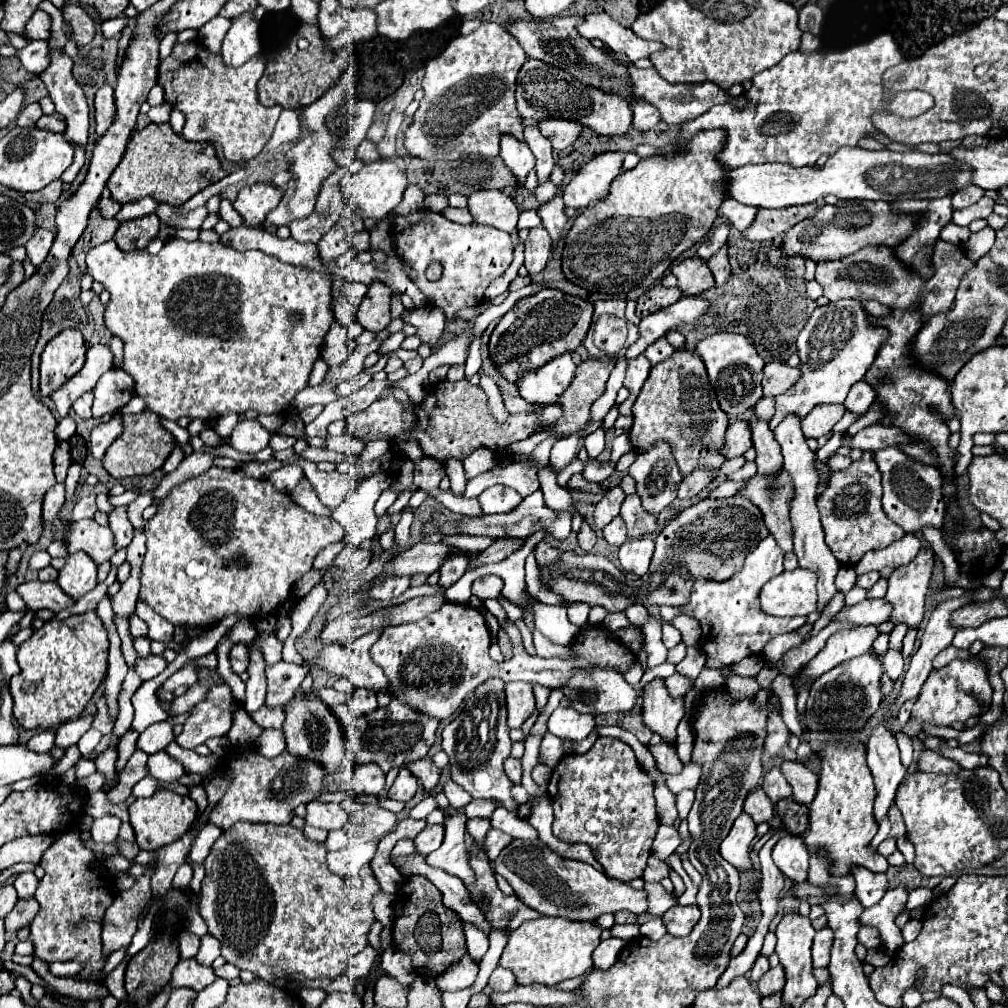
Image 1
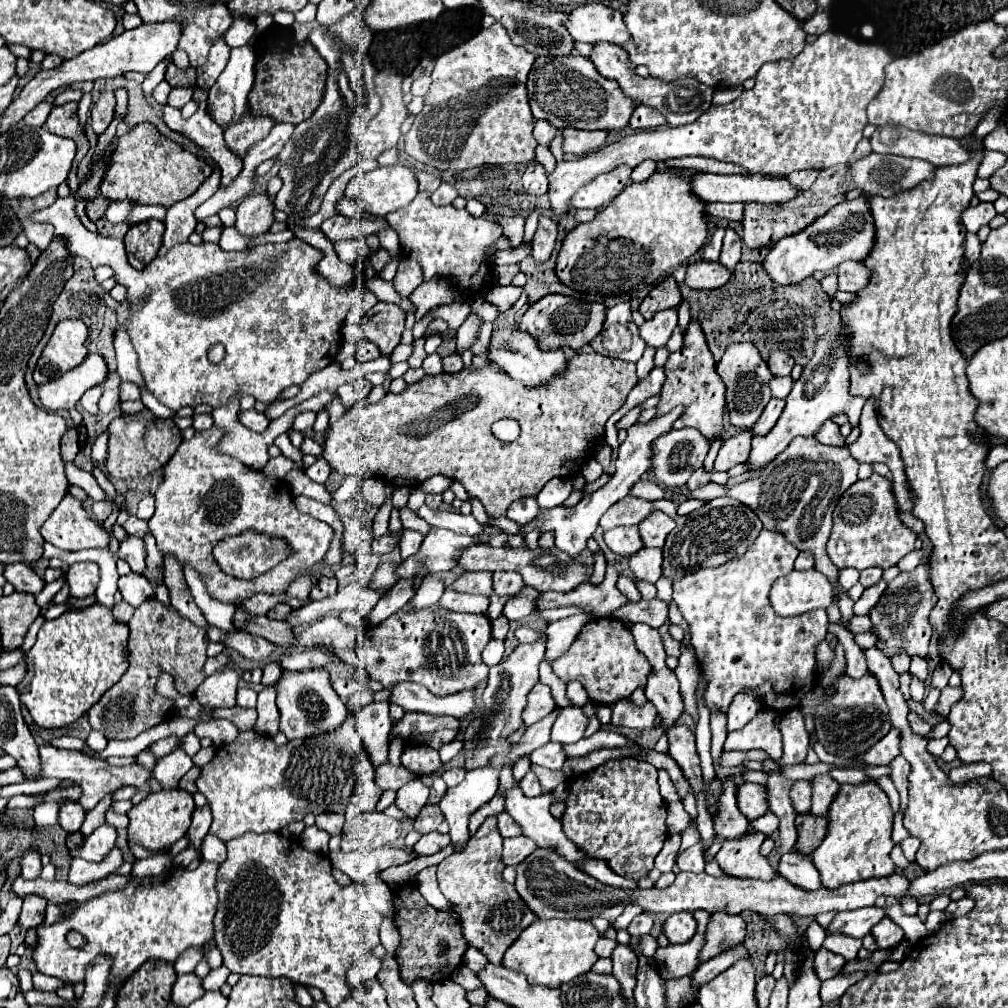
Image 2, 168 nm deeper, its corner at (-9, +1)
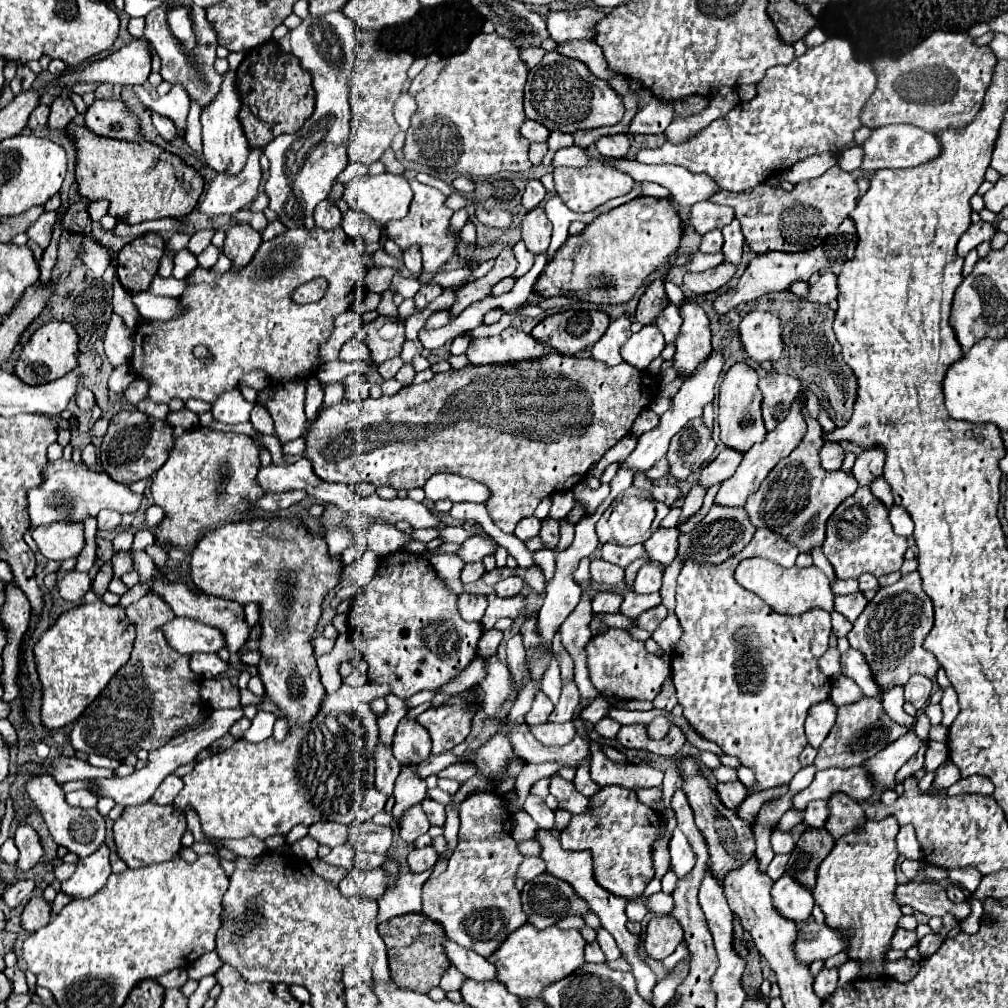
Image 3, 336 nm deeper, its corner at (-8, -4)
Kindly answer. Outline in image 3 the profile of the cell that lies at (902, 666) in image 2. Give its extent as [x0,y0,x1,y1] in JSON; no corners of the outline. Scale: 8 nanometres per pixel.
[882,686,914,728]

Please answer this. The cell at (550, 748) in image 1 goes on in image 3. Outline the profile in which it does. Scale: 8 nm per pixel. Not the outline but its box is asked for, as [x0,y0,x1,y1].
[550,776,590,814]

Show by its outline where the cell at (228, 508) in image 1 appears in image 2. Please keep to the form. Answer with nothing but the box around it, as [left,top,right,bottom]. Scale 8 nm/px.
[149,427,335,605]

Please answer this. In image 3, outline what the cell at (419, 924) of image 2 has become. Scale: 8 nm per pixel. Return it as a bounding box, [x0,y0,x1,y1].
[378,914,450,994]

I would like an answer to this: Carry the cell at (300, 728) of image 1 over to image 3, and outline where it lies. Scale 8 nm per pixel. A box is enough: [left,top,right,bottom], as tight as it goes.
[190,518,344,726]

